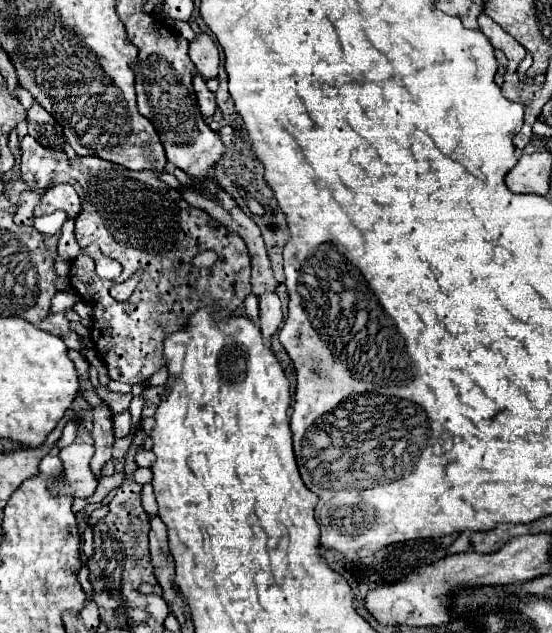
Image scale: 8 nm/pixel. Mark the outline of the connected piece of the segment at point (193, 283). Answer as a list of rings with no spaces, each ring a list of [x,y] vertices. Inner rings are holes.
[[[29,134],[21,138],[21,150],[23,150],[21,178],[29,184],[31,190],[43,190],[43,188],[55,186],[57,182],[69,182],[79,192],[83,202],[83,228],[75,228],[75,238],[79,246],[87,248],[89,244],[97,244],[105,256],[121,262],[123,266],[123,272],[117,280],[103,280],[95,274],[95,260],[87,254],[81,254],[71,262],[71,274],[69,274],[73,290],[85,302],[93,304],[91,338],[95,342],[99,356],[107,366],[111,380],[119,380],[125,384],[145,384],[145,380],[153,372],[165,366],[165,358],[161,354],[165,334],[171,334],[173,330],[177,330],[177,326],[181,326],[181,322],[185,322],[185,318],[189,318],[189,314],[197,310],[197,306],[213,306],[213,302],[217,302],[217,306],[227,306],[225,310],[235,310],[251,292],[249,254],[241,236],[225,230],[215,220],[211,220],[211,226],[209,226],[209,214],[189,206],[175,188],[161,182],[157,174],[153,174],[151,170],[133,172],[125,166],[101,160],[97,156],[85,156],[85,158],[77,156],[69,160],[65,152],[43,148]],[[201,250],[215,250],[219,254],[217,262],[211,268],[191,266],[191,258]],[[137,268],[143,268],[143,276],[135,292],[129,296],[129,300],[117,302],[115,298],[111,298],[109,288],[113,284],[125,282]]]

